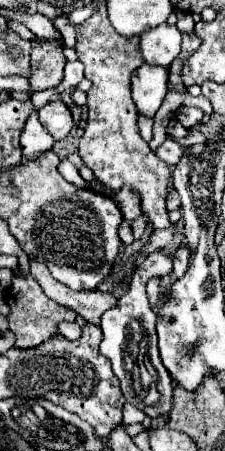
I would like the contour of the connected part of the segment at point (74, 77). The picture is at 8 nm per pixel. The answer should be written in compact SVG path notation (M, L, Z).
M75 60L75 62L69 62L65 66L65 78L63 82L55 88L55 90L49 90L49 94L55 94L55 92L69 92L73 88L77 88L77 84L83 80L83 68L81 68L81 62Z

